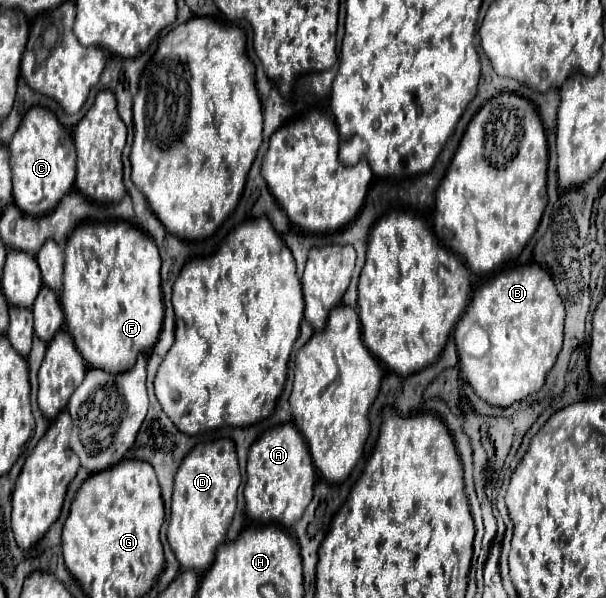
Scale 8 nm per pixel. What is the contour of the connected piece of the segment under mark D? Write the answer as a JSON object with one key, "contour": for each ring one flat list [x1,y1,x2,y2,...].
{"contour":[[231,439,199,443,183,459,175,477,171,521,167,529,167,539,181,563,181,569,193,567,193,571,203,573,213,565,217,547,225,541,237,507,239,483,239,463]]}

